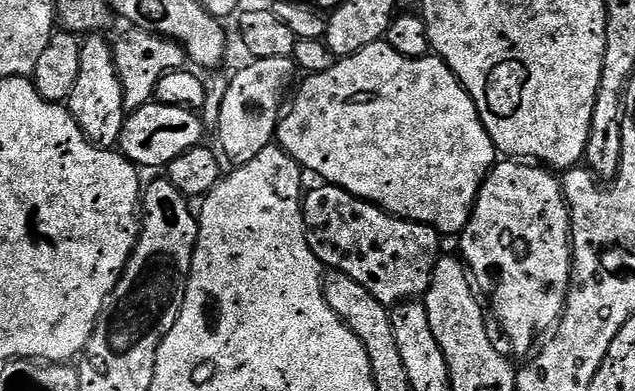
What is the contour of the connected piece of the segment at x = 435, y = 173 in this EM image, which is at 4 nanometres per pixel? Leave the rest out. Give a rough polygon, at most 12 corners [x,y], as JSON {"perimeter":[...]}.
{"perimeter":[[444,59],[307,75],[277,143],[444,236],[497,162]]}

